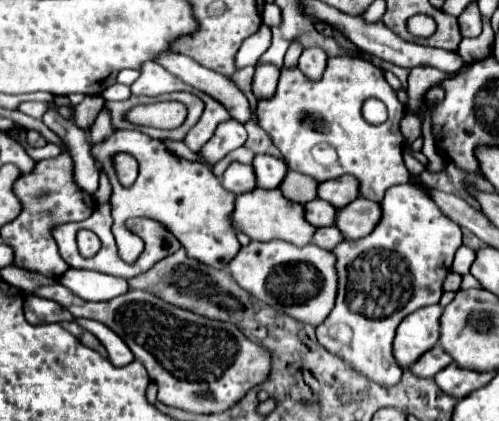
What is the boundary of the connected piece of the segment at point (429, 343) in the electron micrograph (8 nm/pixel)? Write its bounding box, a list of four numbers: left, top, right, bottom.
[393,306,441,368]

